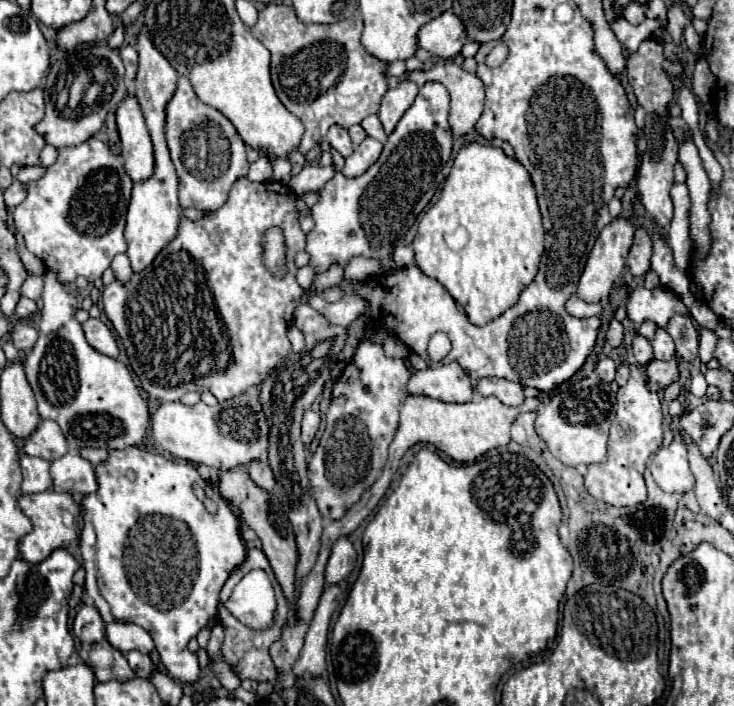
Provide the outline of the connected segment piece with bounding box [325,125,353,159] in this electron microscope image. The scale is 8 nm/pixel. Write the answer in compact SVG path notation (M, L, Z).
M331 127L329 129L329 133L325 135L325 141L333 147L333 149L337 149L345 159L353 153L353 145L351 145L351 139L349 139L349 133L343 129L343 127Z

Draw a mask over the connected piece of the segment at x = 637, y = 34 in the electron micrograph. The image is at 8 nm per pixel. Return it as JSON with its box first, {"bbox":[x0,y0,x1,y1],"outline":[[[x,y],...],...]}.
{"bbox":[611,17,661,51],"outline":[[[617,17],[611,21],[611,27],[613,27],[617,39],[625,45],[625,49],[635,51],[643,39],[651,37],[651,33],[661,27],[661,23],[657,23],[657,19],[645,19],[639,25],[631,25],[623,17]]]}

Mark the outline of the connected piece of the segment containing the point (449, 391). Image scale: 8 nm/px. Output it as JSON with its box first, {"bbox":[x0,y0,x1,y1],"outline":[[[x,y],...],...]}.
{"bbox":[407,363,475,403],"outline":[[[459,363],[439,365],[435,369],[415,371],[407,383],[407,393],[427,395],[447,403],[467,403],[473,399],[475,387]]]}

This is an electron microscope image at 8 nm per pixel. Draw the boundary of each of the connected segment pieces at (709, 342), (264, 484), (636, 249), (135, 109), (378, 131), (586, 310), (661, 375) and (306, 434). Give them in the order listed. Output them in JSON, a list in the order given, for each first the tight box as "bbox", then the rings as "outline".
[{"bbox":[699,329,717,361],"outline":[[[699,329],[699,357],[701,361],[711,361],[713,359],[713,351],[717,347],[717,333],[711,329]]]},{"bbox":[247,459,275,493],"outline":[[[259,459],[259,461],[253,461],[247,465],[247,471],[253,479],[253,483],[257,483],[257,487],[261,487],[263,491],[271,493],[273,491],[273,485],[275,485],[275,479],[273,479],[273,473],[271,473],[271,467],[265,459]]]},{"bbox":[627,227,651,277],"outline":[[[637,227],[635,231],[635,243],[629,251],[629,257],[627,257],[627,267],[629,271],[633,273],[633,277],[643,277],[649,267],[651,267],[651,239],[647,235],[647,231],[643,227]]]},{"bbox":[117,97,155,183],"outline":[[[127,97],[125,103],[117,109],[117,127],[123,143],[121,157],[125,171],[135,183],[143,183],[145,179],[149,179],[149,175],[153,175],[155,159],[151,135],[135,97]]]},{"bbox":[363,115,387,143],"outline":[[[369,115],[363,123],[363,129],[367,131],[367,135],[369,137],[373,137],[373,139],[377,139],[377,141],[381,141],[381,143],[385,143],[385,139],[387,139],[387,133],[383,131],[383,127],[381,127],[381,121],[379,121],[379,117],[377,115]]]},{"bbox":[565,297,605,317],"outline":[[[571,297],[565,303],[567,313],[573,315],[573,317],[593,317],[593,315],[601,315],[603,307],[605,307],[605,301],[601,301],[601,303],[585,303],[583,299],[577,299],[577,297]]]},{"bbox":[647,357,679,391],"outline":[[[673,357],[671,361],[657,361],[653,359],[649,365],[647,365],[647,377],[649,377],[649,389],[653,391],[659,391],[661,387],[667,387],[669,383],[673,383],[679,375],[679,369],[677,369],[679,361]]]},{"bbox":[301,409,321,445],"outline":[[[307,409],[303,415],[303,431],[301,431],[301,441],[309,445],[315,439],[315,433],[321,423],[321,413],[317,409]]]}]

